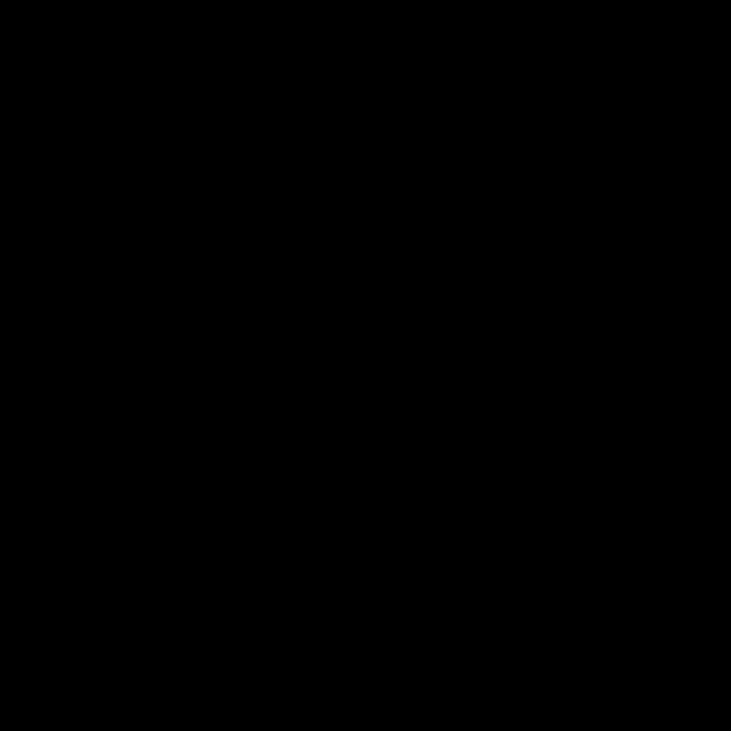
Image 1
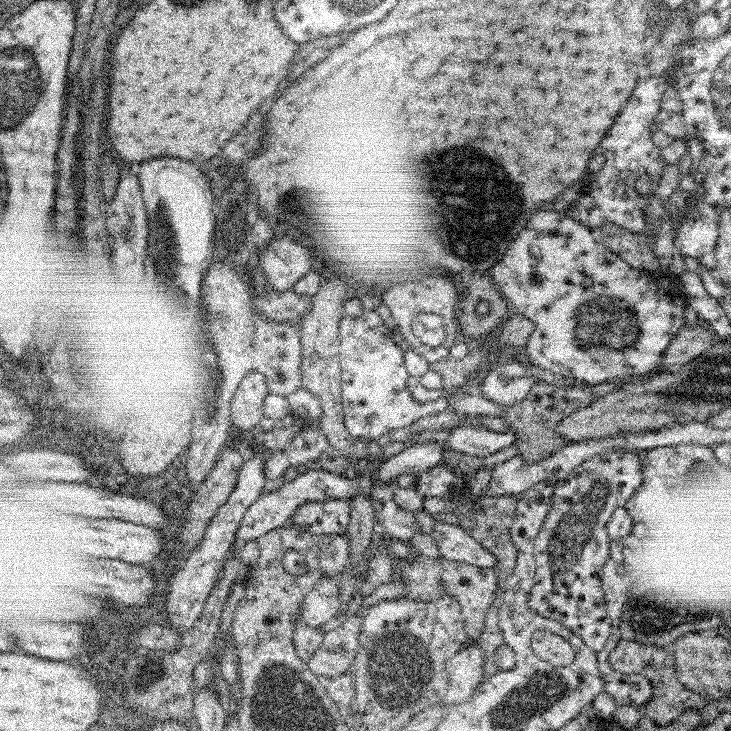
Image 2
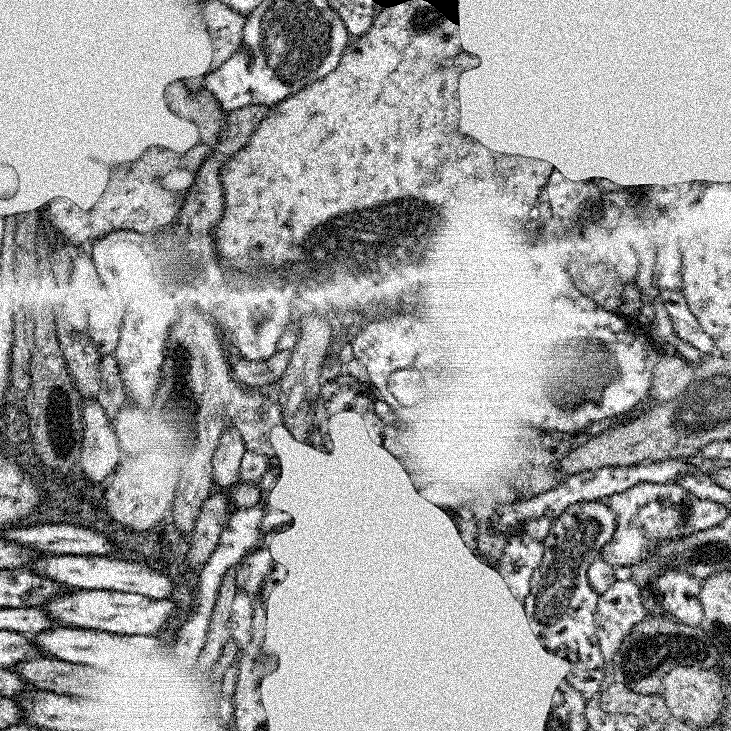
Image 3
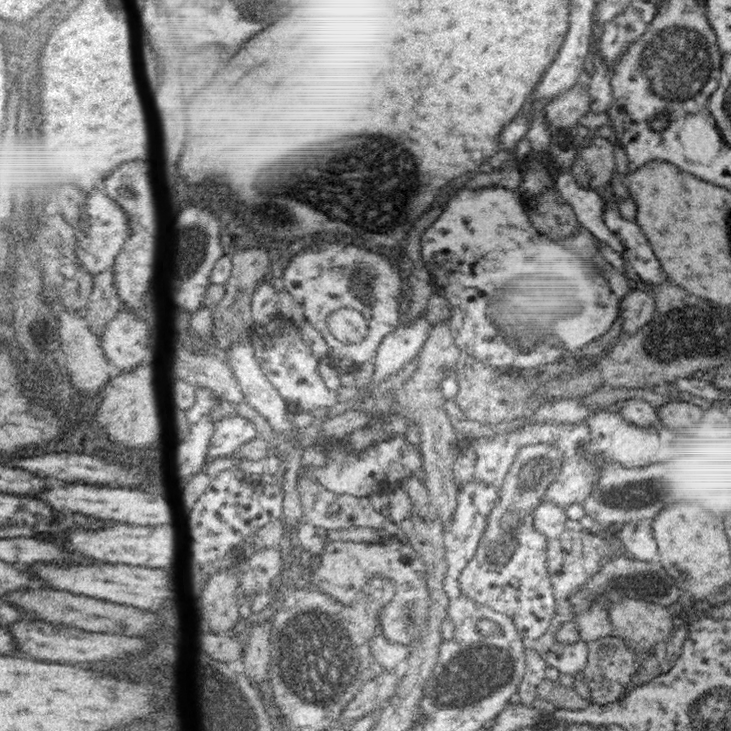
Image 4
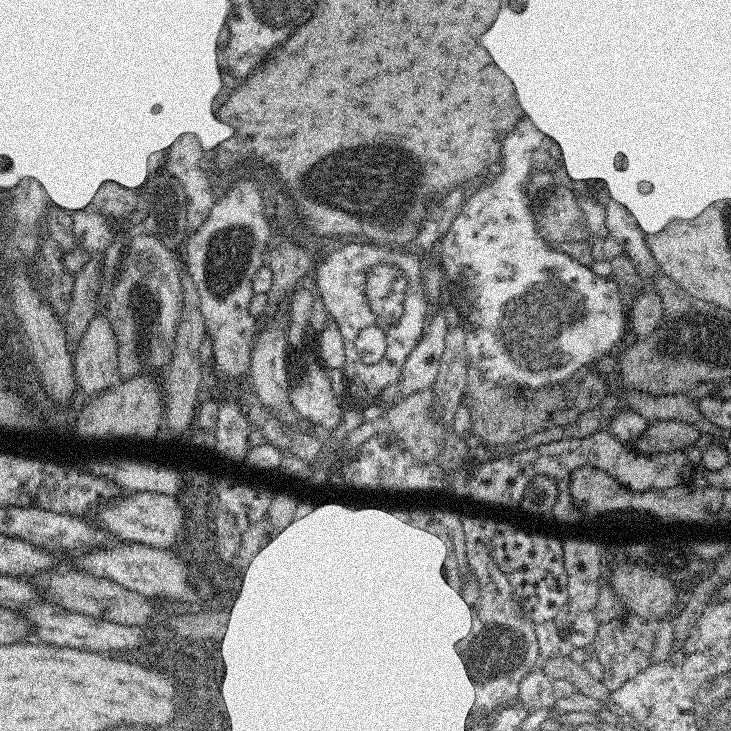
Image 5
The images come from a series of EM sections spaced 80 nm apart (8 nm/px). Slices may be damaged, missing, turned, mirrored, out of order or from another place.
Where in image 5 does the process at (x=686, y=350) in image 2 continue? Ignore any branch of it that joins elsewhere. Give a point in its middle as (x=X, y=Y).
(x=646, y=314)

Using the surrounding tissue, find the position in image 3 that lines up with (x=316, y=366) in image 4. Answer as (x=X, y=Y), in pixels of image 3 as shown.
(x=377, y=430)

